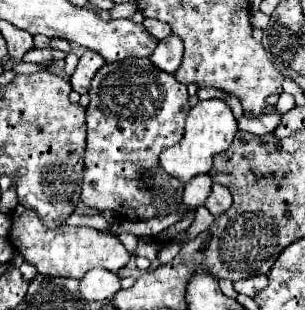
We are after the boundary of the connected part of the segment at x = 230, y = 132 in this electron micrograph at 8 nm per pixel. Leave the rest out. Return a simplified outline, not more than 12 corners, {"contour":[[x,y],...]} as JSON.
{"contour":[[217,98],[189,110],[185,136],[161,154],[169,176],[207,174],[237,130]]}

